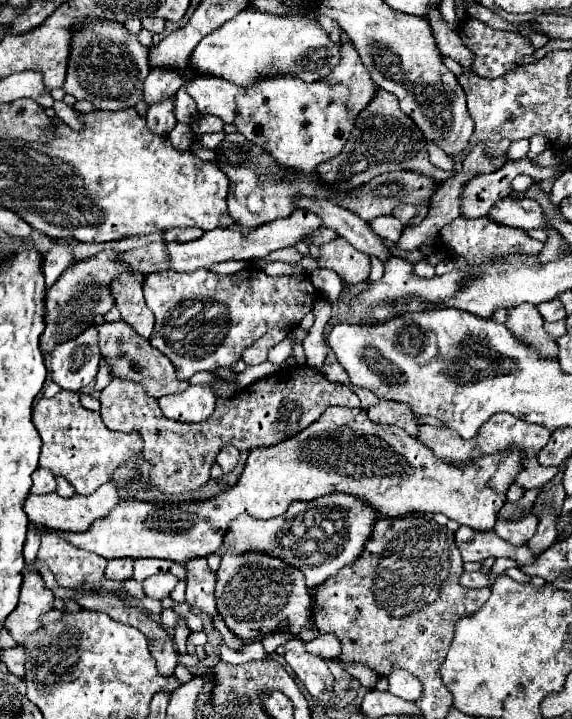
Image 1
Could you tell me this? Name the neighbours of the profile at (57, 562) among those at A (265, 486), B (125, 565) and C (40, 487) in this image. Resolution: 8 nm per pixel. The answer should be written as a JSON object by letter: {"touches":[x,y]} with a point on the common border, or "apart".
{"A":{"touches":[81,548]},"B":{"touches":[105,568]},"C":"apart"}

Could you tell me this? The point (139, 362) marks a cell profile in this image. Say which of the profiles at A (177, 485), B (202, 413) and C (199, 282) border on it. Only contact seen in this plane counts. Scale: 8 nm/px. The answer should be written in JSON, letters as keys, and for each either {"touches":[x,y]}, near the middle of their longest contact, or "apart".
{"A":{"touches":[139,385]},"B":{"touches":[173,393]},"C":{"touches":[169,361]}}

